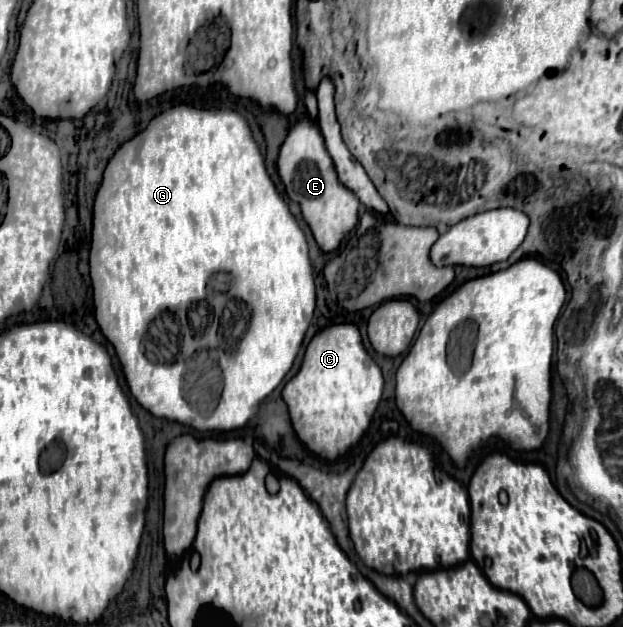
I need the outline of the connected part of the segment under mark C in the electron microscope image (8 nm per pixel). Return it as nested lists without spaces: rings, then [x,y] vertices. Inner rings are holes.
[[[335,325],[311,339],[299,373],[283,389],[283,399],[289,407],[293,429],[307,449],[335,461],[361,441],[377,411],[381,393],[381,369],[365,351],[359,329],[355,325]]]

